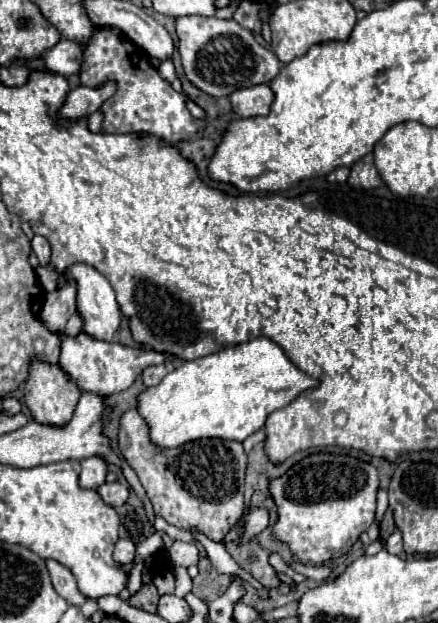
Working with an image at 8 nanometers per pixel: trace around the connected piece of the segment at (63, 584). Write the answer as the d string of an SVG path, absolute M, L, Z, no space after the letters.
M48 559L46 565L48 565L50 577L52 577L52 585L54 585L56 593L58 593L60 597L64 597L70 605L82 607L82 605L88 601L88 597L84 597L84 595L78 591L76 577L72 575L72 571L70 571L68 567L64 567L62 563L54 561L54 559Z

